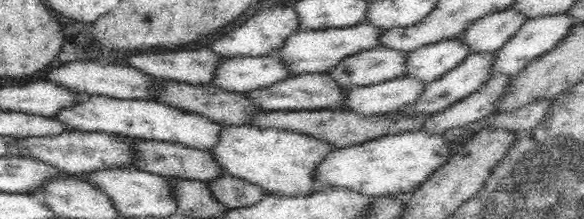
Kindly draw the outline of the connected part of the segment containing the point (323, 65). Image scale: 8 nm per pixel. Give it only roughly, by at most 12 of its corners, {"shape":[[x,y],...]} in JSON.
{"shape":[[300,30],[276,53],[296,74],[326,73],[378,47],[386,30]]}

